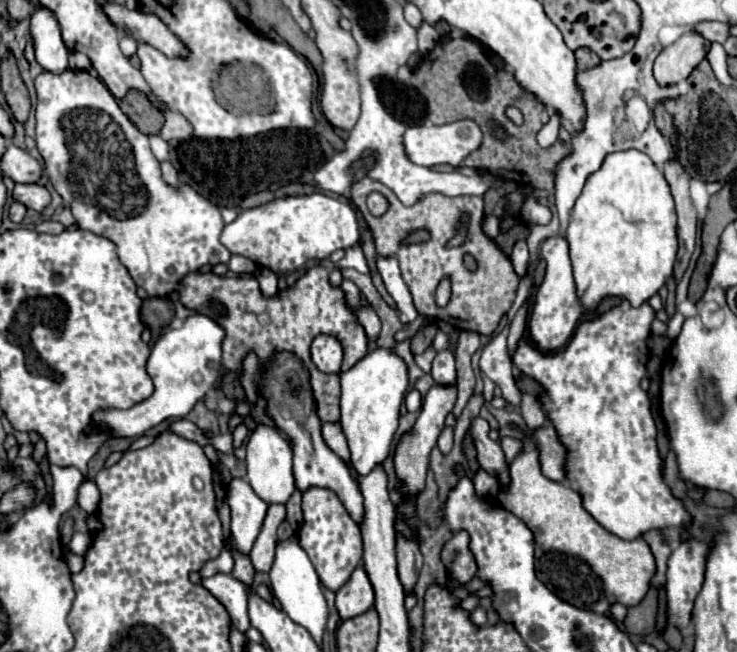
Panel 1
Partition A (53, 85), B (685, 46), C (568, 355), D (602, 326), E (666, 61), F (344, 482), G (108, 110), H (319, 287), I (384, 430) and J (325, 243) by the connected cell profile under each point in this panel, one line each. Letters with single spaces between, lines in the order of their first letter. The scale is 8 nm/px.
A G
B E
C D
F
H
I
J

